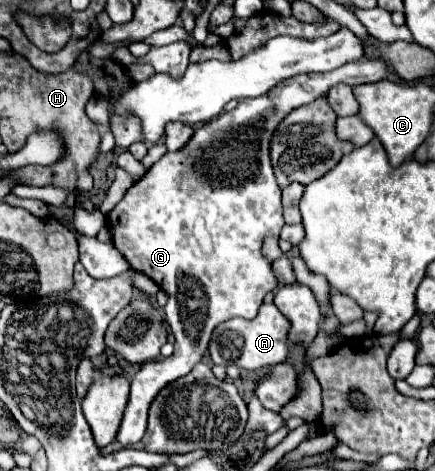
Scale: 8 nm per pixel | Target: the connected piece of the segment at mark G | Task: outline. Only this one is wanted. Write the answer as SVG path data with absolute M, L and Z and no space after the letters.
M364 58L322 74L296 74L294 78L288 78L286 82L274 86L268 96L264 94L258 98L240 100L232 112L222 112L218 118L196 128L190 142L182 150L166 152L136 184L128 188L122 200L106 216L106 226L112 232L112 242L116 250L128 260L130 268L152 278L168 294L164 314L170 332L174 334L174 354L142 364L132 378L130 400L124 410L120 430L116 434L116 442L120 442L122 448L130 448L132 444L140 442L146 430L150 402L168 382L186 376L194 368L194 364L202 360L204 352L208 350L212 330L220 322L226 322L234 316L254 318L258 314L262 298L278 286L270 262L260 252L264 238L280 236L280 230L284 226L280 186L274 178L270 162L270 138L274 136L274 128L278 128L278 124L294 108L326 96L328 90L336 84L358 86L364 82L382 80L386 76L384 68L386 64L382 64L380 60Z

